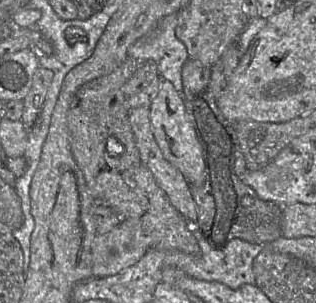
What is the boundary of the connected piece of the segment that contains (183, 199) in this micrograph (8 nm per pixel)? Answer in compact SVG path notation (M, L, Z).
M150 107L131 109L129 113L129 122L142 163L153 174L158 186L166 193L172 206L187 220L187 222L197 222L197 207L189 183L183 174L164 158L152 133Z

